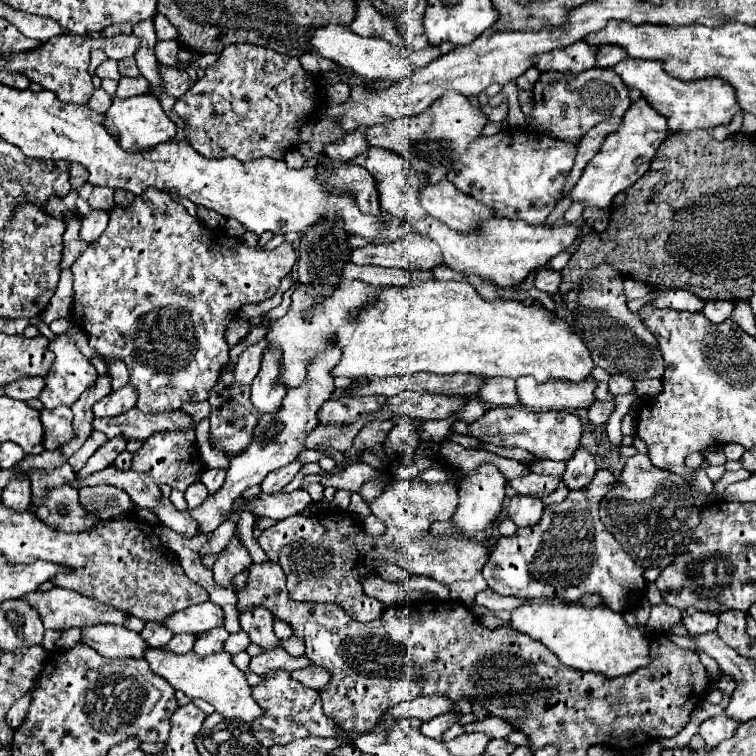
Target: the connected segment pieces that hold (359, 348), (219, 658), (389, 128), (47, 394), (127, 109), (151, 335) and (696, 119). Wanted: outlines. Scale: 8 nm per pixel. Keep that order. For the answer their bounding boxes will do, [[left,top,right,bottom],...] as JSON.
[[264,280,594,388],[146,648,264,726],[366,92,486,182],[38,334,98,410],[104,94,176,150],[72,188,298,414],[612,60,740,132]]

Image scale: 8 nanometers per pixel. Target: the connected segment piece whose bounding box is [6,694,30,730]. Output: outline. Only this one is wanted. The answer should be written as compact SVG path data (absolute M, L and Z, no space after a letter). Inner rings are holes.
M24 694L6 714L6 726L16 730L22 722L24 722L24 716L28 712L28 706L30 706L30 694Z

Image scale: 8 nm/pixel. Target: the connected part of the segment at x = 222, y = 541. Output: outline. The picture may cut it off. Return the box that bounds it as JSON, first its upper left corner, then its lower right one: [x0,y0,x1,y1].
[200,512,240,558]

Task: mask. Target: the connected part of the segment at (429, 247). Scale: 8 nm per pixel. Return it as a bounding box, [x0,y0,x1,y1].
[350,234,442,270]

